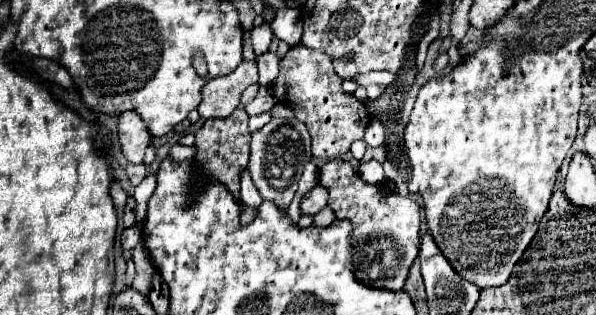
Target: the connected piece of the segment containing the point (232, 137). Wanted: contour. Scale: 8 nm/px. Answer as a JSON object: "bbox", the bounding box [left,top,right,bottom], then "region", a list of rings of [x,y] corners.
{"bbox":[194,105,256,225],"region":[[[238,105],[238,109],[224,119],[208,119],[198,131],[196,131],[196,155],[194,155],[194,177],[196,179],[196,191],[206,183],[204,177],[212,177],[214,181],[222,183],[228,187],[228,191],[234,195],[234,199],[240,203],[240,213],[242,213],[242,223],[248,225],[256,217],[256,207],[246,207],[240,199],[240,173],[248,165],[248,155],[250,155],[250,129],[248,129],[248,113],[244,105]]]}

